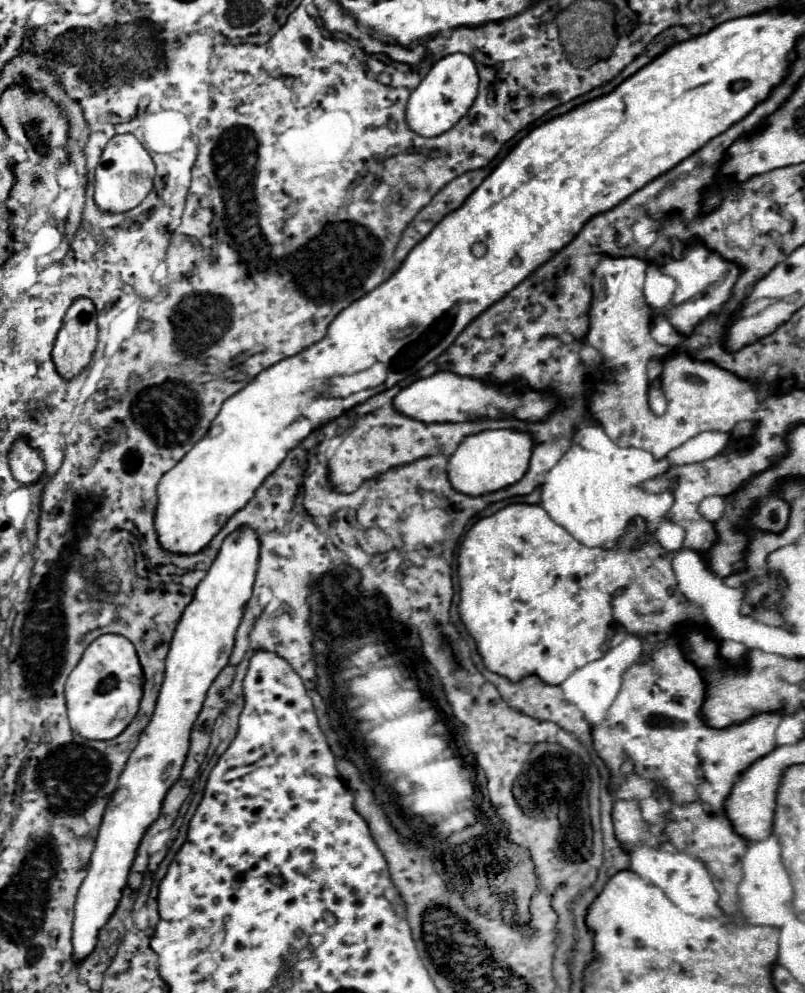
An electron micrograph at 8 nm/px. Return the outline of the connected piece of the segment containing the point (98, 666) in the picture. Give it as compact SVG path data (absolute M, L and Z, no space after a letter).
M103 634L89 644L83 658L69 674L65 698L71 730L87 740L111 740L135 718L143 696L143 670L135 646L117 634Z

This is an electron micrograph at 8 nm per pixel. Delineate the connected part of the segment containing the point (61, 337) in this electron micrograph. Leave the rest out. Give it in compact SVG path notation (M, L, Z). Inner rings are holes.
M83 296L73 300L63 318L63 328L59 330L53 348L53 360L67 380L77 376L93 356L93 348L97 346L95 318L93 302Z

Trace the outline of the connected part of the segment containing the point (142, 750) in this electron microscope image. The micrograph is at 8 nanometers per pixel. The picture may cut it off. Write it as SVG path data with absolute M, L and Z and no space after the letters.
M239 528L237 532L229 534L211 568L207 570L207 576L199 582L191 604L185 608L177 624L171 650L167 654L165 680L157 696L155 712L119 776L117 790L113 792L107 804L99 828L87 876L77 892L71 940L71 960L75 964L83 962L95 950L99 930L107 924L121 900L121 890L127 884L127 874L131 870L137 846L145 830L157 820L167 790L175 784L181 774L189 750L189 734L193 722L201 712L211 682L225 668L231 656L235 632L243 618L243 608L251 598L257 560L259 544L257 536L253 536L249 528Z

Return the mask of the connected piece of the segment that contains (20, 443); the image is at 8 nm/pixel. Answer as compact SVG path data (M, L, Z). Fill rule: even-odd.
M25 436L13 442L9 450L9 466L15 480L23 486L39 482L45 474L45 462L41 458L41 452L33 448Z

